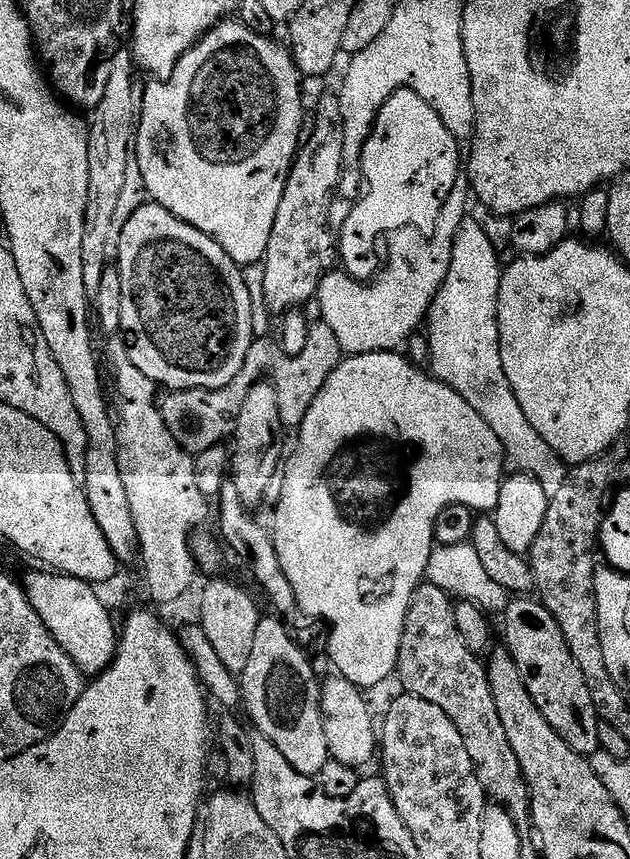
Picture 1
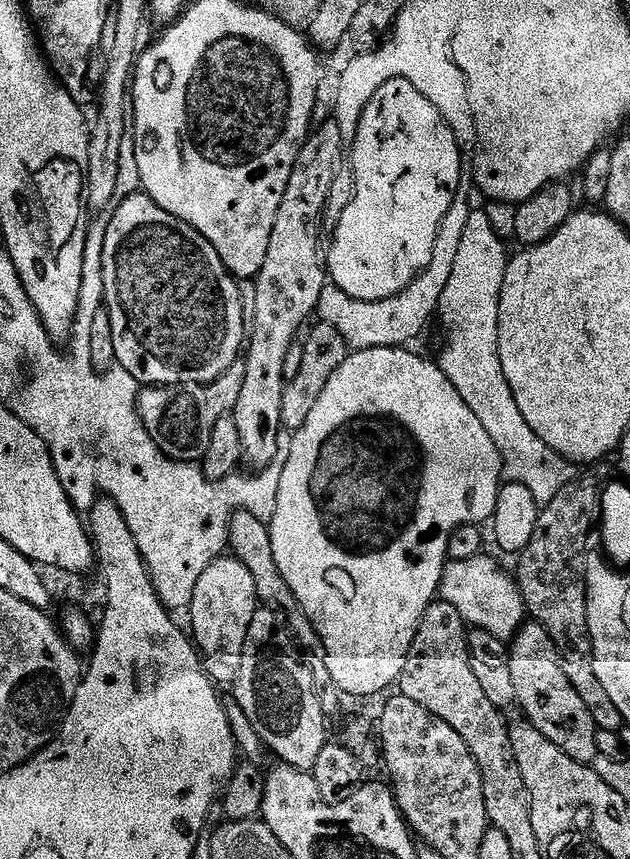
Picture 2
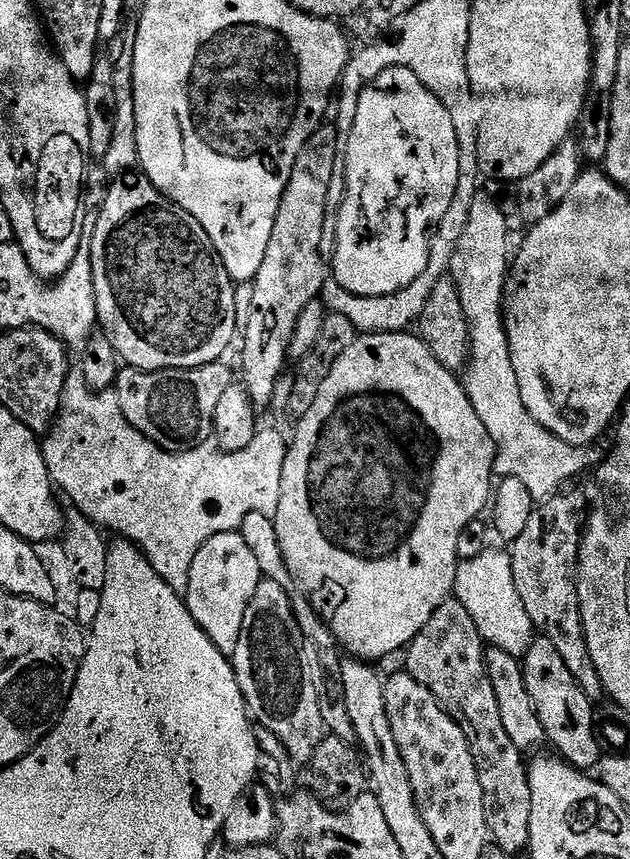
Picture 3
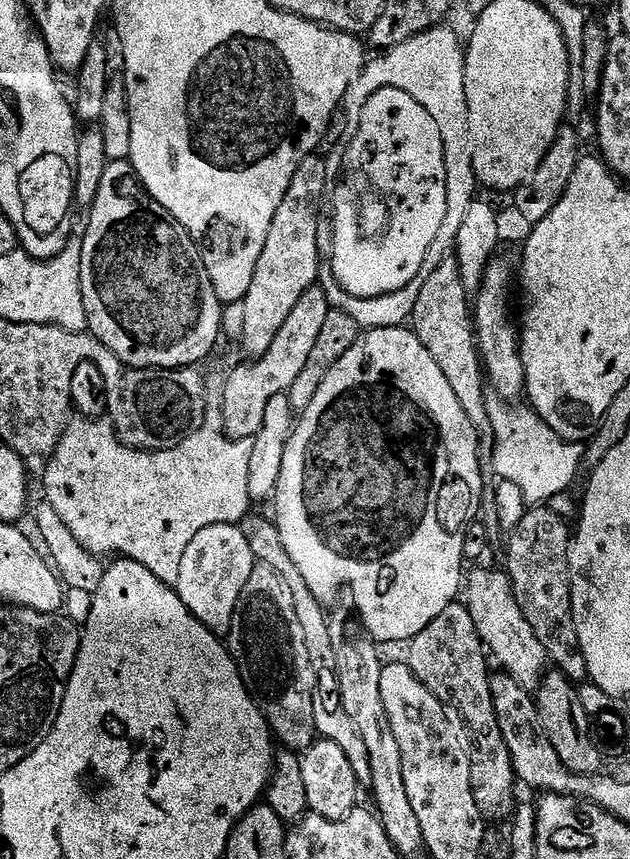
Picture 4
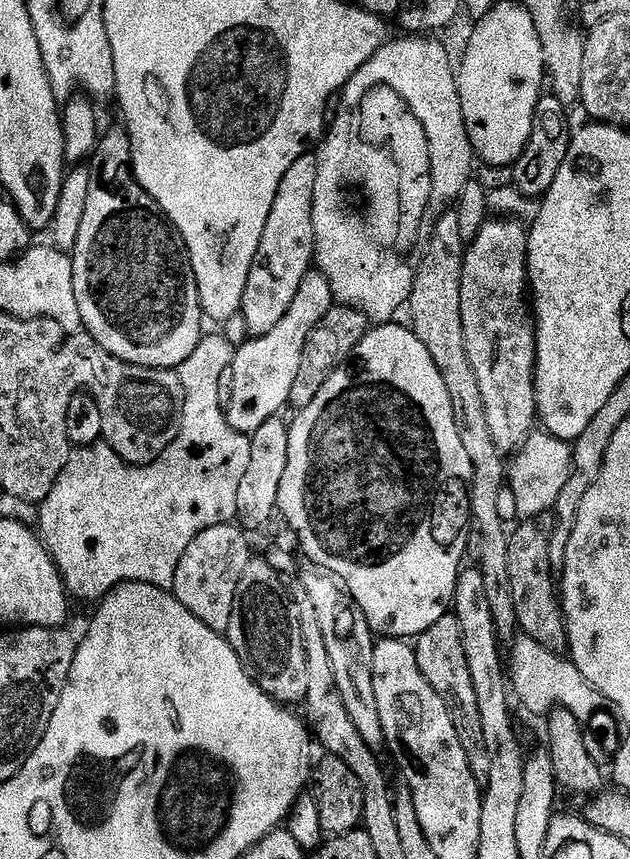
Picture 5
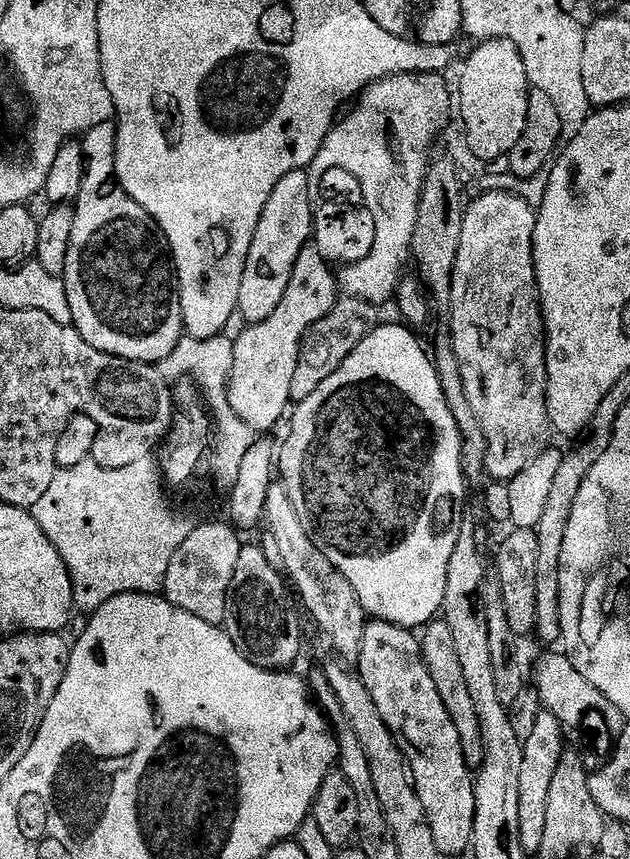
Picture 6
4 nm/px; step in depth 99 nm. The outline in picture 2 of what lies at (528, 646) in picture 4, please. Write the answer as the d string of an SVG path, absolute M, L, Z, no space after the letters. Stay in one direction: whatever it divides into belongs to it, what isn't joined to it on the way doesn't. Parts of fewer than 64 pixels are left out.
M487 553L454 558L447 562L440 583L439 595L460 614L471 627L490 630L498 639L508 642L526 618L526 605L520 586L515 579L498 568L497 562Z

